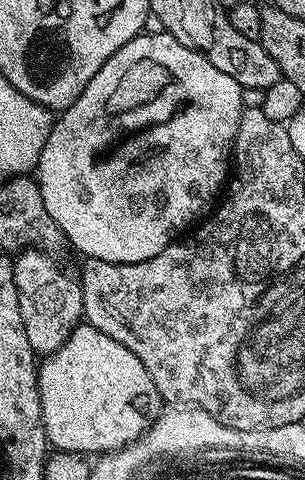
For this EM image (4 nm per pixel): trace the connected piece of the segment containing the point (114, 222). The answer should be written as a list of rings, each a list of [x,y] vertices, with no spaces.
[[[166,31],[154,36],[136,36],[115,50],[115,54],[103,62],[103,70],[99,70],[99,74],[87,82],[87,90],[83,90],[83,94],[79,94],[79,98],[75,98],[75,102],[71,102],[71,106],[54,119],[47,146],[43,146],[35,169],[35,179],[43,194],[43,206],[47,206],[47,214],[51,214],[51,218],[60,226],[66,241],[70,245],[73,243],[74,250],[82,252],[82,257],[112,264],[130,264],[155,258],[155,254],[162,252],[182,234],[188,233],[218,203],[219,193],[226,187],[231,172],[231,141],[236,138],[239,126],[241,96],[243,90],[239,82],[229,80],[223,70],[215,70],[207,58],[198,56],[195,50],[183,46]]]

